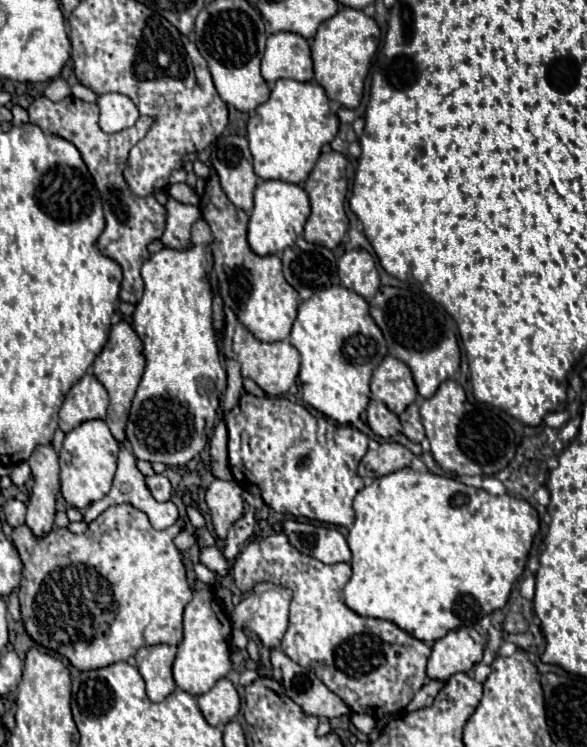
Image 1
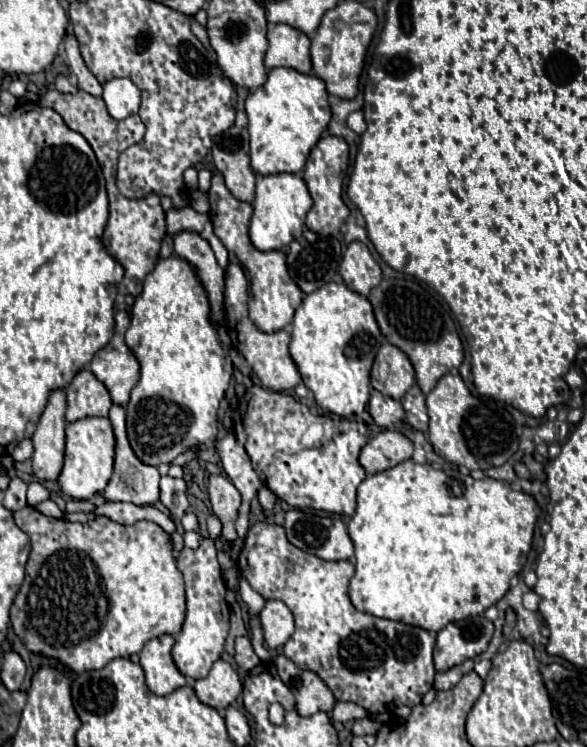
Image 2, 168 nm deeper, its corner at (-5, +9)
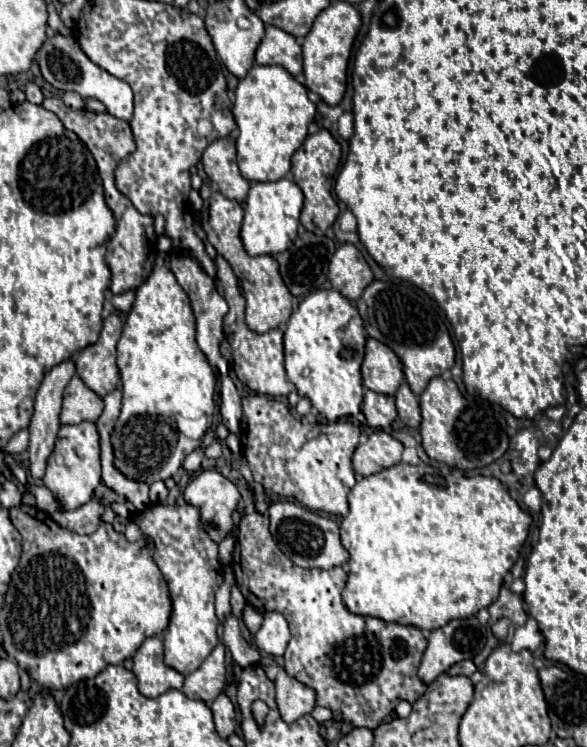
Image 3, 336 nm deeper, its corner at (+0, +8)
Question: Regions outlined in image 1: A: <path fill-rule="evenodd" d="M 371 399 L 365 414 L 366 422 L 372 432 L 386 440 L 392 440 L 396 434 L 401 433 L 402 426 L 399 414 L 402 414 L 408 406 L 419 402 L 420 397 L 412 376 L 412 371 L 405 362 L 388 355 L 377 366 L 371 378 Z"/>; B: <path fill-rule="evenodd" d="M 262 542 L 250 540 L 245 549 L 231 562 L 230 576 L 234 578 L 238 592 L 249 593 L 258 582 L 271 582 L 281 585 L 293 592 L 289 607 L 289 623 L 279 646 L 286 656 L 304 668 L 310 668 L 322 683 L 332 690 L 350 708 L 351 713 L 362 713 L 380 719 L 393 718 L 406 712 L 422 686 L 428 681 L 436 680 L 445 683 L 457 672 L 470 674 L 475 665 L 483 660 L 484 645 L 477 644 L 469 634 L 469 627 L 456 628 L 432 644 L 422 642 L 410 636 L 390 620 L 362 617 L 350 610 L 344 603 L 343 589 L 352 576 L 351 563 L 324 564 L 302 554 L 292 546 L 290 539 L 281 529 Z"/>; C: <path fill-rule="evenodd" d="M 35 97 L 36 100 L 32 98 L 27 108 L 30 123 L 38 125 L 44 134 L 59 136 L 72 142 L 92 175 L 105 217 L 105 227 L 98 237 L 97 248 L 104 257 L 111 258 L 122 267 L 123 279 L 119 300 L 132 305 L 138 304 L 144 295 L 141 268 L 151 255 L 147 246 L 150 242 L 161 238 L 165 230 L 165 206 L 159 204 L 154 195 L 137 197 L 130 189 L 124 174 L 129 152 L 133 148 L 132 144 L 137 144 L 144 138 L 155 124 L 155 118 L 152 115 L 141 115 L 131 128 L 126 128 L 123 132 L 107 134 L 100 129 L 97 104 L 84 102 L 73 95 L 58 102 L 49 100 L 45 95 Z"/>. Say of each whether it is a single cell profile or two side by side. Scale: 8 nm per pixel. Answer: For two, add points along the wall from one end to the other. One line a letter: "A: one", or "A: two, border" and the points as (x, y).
A: two, border (372, 396), (375, 396), (398, 415)
B: two, border (431, 644), (430, 655), (426, 661), (426, 674), (430, 678)
C: one

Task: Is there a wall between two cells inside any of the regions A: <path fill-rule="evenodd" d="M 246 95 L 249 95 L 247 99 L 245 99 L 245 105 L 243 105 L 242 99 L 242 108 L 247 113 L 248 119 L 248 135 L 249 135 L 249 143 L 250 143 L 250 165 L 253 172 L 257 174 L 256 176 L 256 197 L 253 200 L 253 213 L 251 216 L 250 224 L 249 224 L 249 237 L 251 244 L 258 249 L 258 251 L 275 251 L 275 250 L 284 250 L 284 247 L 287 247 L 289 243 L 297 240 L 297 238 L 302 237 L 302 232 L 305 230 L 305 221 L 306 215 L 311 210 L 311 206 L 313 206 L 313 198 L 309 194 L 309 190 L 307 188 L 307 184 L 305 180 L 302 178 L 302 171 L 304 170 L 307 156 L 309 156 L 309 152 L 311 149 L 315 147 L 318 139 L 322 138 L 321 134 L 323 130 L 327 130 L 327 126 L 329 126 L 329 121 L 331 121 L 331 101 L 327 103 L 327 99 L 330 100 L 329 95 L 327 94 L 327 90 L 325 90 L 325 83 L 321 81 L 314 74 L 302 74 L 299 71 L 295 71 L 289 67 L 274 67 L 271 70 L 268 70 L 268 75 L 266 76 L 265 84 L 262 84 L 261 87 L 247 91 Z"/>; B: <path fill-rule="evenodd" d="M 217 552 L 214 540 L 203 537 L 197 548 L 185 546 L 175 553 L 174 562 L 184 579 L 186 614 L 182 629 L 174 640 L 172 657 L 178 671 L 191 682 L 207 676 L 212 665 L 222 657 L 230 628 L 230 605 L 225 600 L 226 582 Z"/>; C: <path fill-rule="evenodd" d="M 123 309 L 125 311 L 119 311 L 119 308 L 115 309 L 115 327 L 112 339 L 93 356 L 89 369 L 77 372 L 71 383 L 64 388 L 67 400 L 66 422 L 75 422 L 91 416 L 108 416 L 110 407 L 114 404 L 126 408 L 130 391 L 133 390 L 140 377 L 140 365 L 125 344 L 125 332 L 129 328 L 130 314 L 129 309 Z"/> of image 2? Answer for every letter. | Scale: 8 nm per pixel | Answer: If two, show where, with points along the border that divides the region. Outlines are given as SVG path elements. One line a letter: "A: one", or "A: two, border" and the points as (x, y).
A: two, border (301, 174), (277, 172), (257, 175)
B: one
C: two, border (89, 369), (105, 387), (113, 404)

